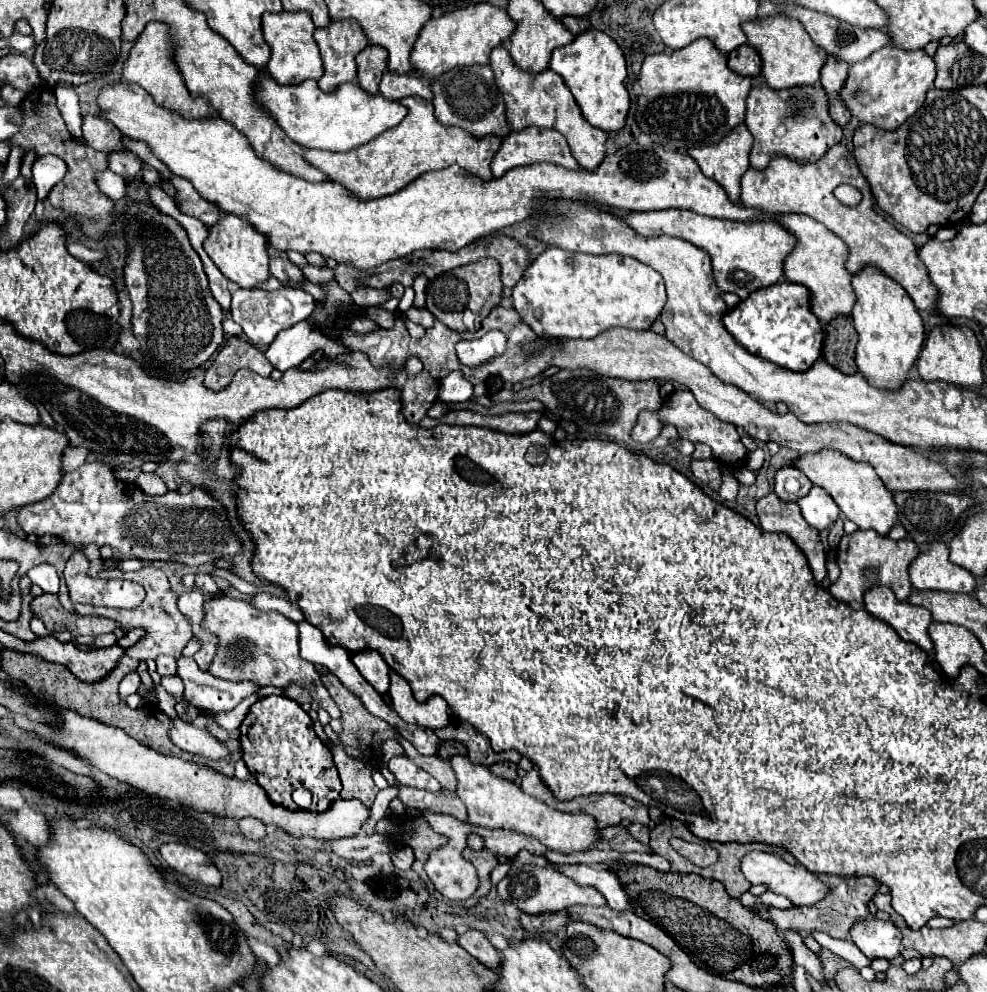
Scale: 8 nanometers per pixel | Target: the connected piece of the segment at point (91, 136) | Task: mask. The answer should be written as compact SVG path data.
M84 116L82 138L86 144L98 152L126 152L128 148L122 142L122 134L112 122L102 120L100 116Z

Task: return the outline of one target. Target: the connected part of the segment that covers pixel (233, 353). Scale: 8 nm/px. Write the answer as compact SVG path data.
M232 336L208 366L204 374L204 386L212 390L224 390L240 366L254 366L254 372L258 372L260 376L270 376L270 372L274 370L262 350L248 344L246 338Z

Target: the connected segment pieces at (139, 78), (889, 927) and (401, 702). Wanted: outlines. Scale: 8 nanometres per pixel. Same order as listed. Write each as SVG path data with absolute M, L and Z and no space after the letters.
M150 22L144 32L134 42L128 60L124 62L122 76L124 80L142 86L150 96L154 96L156 104L164 106L166 110L172 110L184 118L204 118L212 114L212 108L206 104L206 100L192 98L190 92L184 86L184 80L176 68L176 64L168 58L170 46L168 46L168 28L162 22Z
M864 920L852 926L852 942L870 958L894 960L900 954L900 928L896 928L890 920Z
M390 670L390 700L392 708L404 722L420 724L424 728L442 728L448 724L448 704L440 696L430 696L426 702L416 702L408 682Z

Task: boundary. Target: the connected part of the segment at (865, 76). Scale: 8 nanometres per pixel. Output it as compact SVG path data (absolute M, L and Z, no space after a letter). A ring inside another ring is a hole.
M884 46L872 56L850 66L848 78L840 90L840 100L862 124L872 124L882 130L896 130L906 122L926 100L926 92L932 88L936 76L934 58L924 50L900 50L896 46Z

